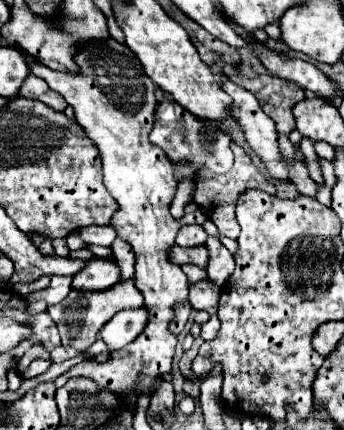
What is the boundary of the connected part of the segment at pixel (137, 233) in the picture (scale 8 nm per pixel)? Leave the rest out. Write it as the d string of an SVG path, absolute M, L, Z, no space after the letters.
M110 39L110 41L104 41L104 43L98 43L98 55L102 53L102 51L106 51L102 57L98 57L98 61L94 59L94 53L96 53L96 47L86 47L86 51L80 51L78 55L76 55L76 61L78 61L78 65L80 65L80 69L82 69L82 73L78 75L78 77L74 77L72 73L52 73L52 69L42 69L42 65L38 65L38 61L28 61L28 65L30 65L30 69L32 69L32 73L34 75L38 75L38 77L42 77L48 85L50 85L50 89L54 89L56 93L60 93L64 99L66 99L66 103L74 109L74 115L76 115L76 121L78 121L78 125L86 131L86 135L92 139L92 143L100 149L100 157L102 157L102 165L104 165L104 185L106 185L106 189L108 189L108 193L116 199L116 203L118 203L118 211L114 213L114 217L112 217L112 221L110 221L110 227L116 231L116 235L118 235L118 239L122 239L122 241L126 241L126 243L130 243L132 245L132 249L134 249L134 253L138 255L136 257L136 279L134 279L134 283L136 283L136 287L140 289L140 293L144 295L144 307L148 309L148 323L146 323L146 327L144 327L144 331L130 343L130 345L126 345L126 347L122 347L120 351L114 351L114 353L110 353L110 359L106 361L106 363L96 363L96 361L82 361L82 363L78 363L70 368L70 371L66 371L66 373L60 375L54 383L56 383L56 387L62 387L69 378L78 377L78 375L82 375L82 377L90 377L90 379L94 379L100 387L106 387L106 389L110 389L110 391L114 391L114 393L118 393L118 395L122 395L122 393L128 393L130 391L130 387L136 387L138 389L138 393L142 393L142 391L146 391L160 375L164 375L164 373L170 373L172 371L172 357L174 357L174 349L176 349L176 337L170 333L170 329L168 329L168 323L170 323L170 319L172 319L172 315L174 315L174 303L176 301L184 301L184 299L188 299L188 287L190 287L190 283L188 283L188 279L186 279L186 275L184 275L184 271L178 267L178 265L174 265L174 263L170 263L168 261L168 257L166 257L166 249L170 249L170 245L174 245L174 239L176 239L176 233L180 231L180 227L182 225L186 225L186 223L182 223L182 221L176 221L172 215L170 215L170 203L172 203L172 199L174 199L174 193L176 193L176 181L174 181L174 167L172 167L172 163L170 163L170 159L166 157L166 153L160 149L160 147L156 147L156 145L152 145L150 143L150 139L148 139L148 133L150 133L150 129L152 129L152 121L154 121L154 109L156 109L156 103L158 103L158 99L156 99L156 89L154 89L154 83L150 81L150 77L146 77L146 73L144 73L144 69L142 69L142 65L140 65L140 61L134 57L134 53L126 47L126 45L118 45L114 39Z

